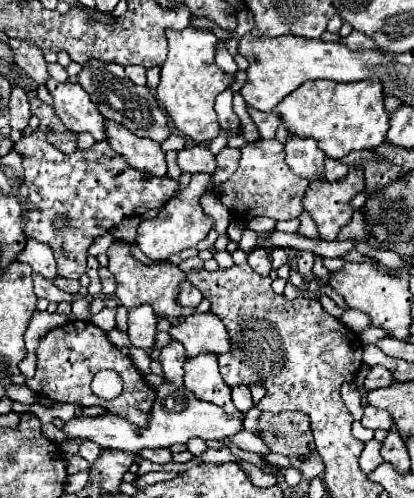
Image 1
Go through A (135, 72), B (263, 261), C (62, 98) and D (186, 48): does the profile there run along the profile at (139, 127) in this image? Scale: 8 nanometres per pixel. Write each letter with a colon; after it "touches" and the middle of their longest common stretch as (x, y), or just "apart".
A: touches (132, 80)
B: apart
C: touches (92, 101)
D: touches (162, 108)

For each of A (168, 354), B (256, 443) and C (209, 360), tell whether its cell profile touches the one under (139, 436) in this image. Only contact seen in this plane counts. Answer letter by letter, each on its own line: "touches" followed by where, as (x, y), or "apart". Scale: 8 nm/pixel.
A: touches (175, 384)
B: touches (233, 433)
C: touches (210, 402)

